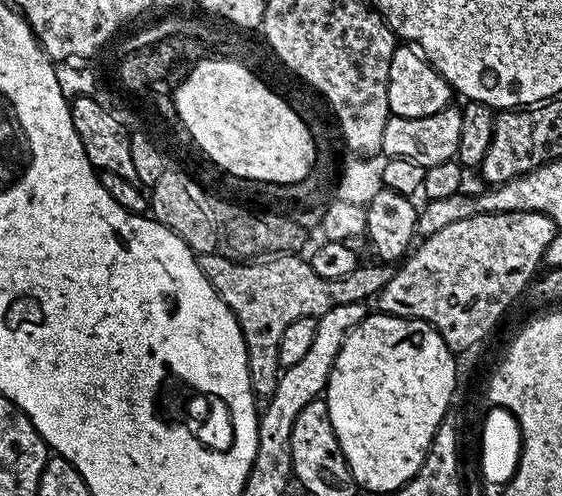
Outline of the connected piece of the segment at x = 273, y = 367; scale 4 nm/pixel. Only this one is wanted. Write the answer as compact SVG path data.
M220 254L203 255L198 264L208 277L208 281L216 289L216 293L224 301L224 305L230 307L230 312L236 317L236 321L242 330L246 356L248 357L248 373L250 374L250 392L254 395L254 405L259 412L266 411L276 394L276 385L280 368L278 358L280 357L280 337L284 337L284 329L292 325L292 321L301 319L317 319L318 316L328 313L336 305L352 305L353 303L366 303L373 300L379 291L382 291L390 281L391 268L386 265L378 267L366 267L359 265L348 277L340 279L325 279L312 269L312 265L301 254L297 255L275 255L263 258L261 261L239 261L229 259Z

